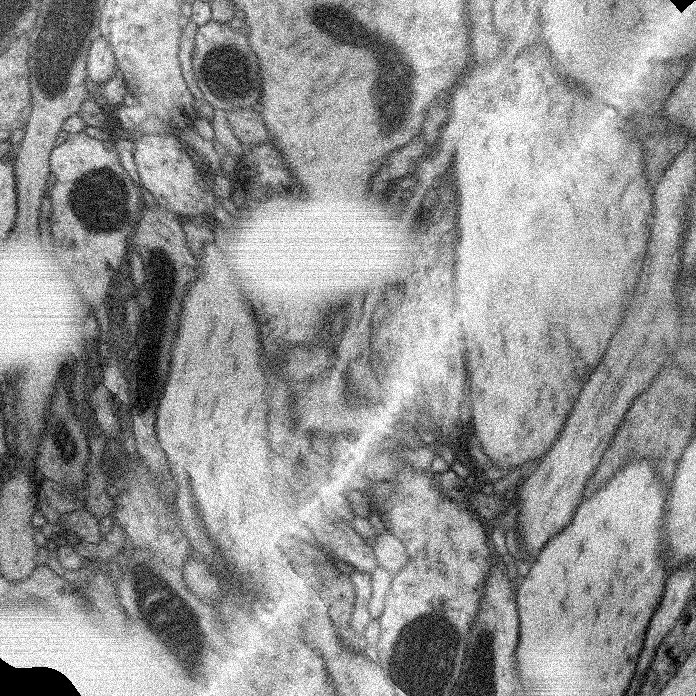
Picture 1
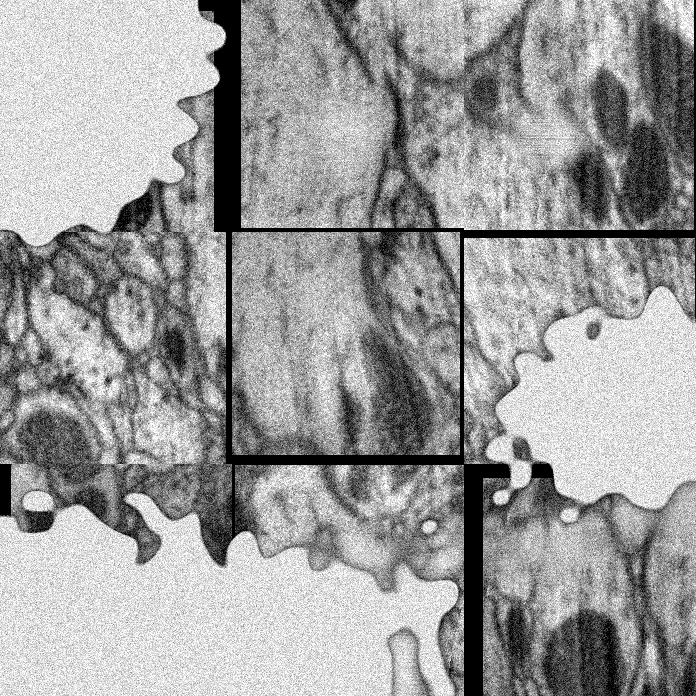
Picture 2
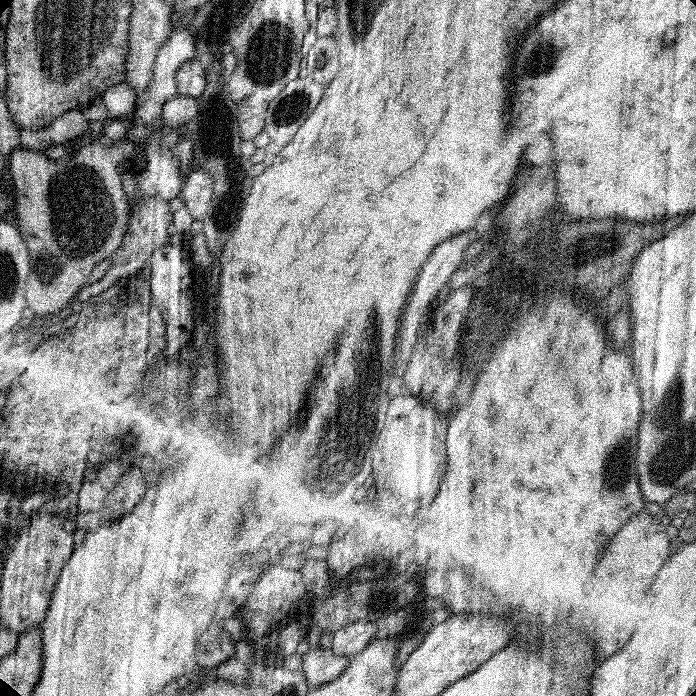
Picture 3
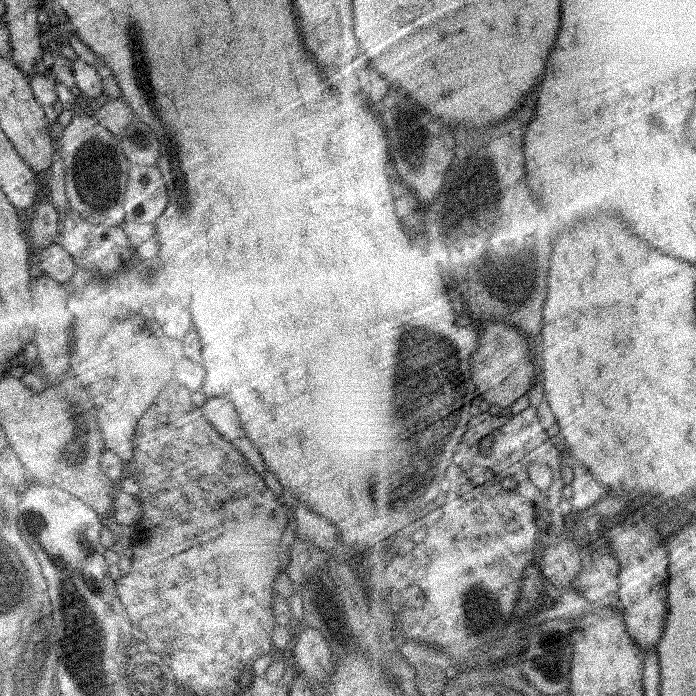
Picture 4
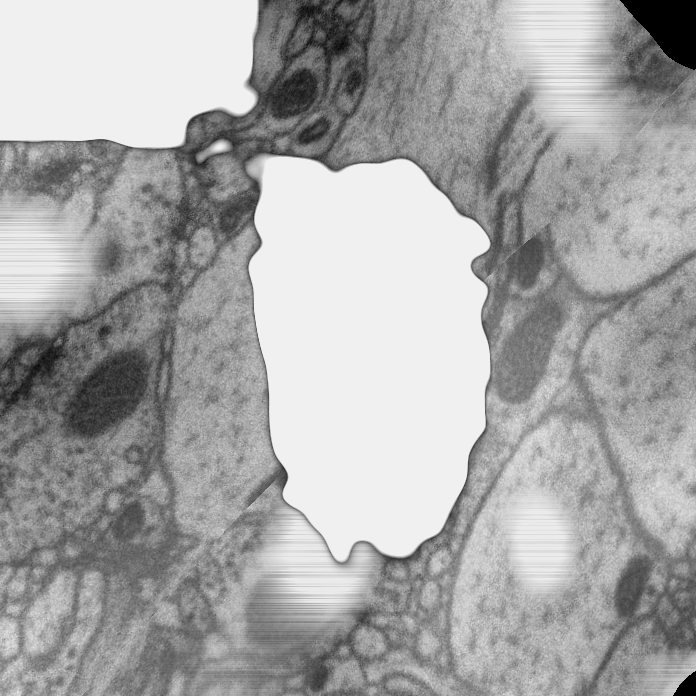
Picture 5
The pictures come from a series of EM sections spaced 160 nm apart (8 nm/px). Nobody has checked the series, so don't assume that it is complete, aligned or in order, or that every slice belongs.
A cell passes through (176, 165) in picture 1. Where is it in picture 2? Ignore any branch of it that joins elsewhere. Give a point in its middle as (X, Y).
(129, 309)

